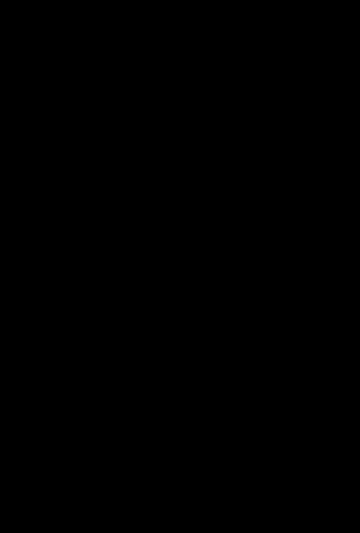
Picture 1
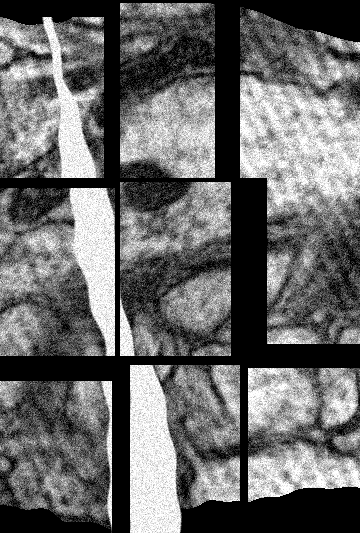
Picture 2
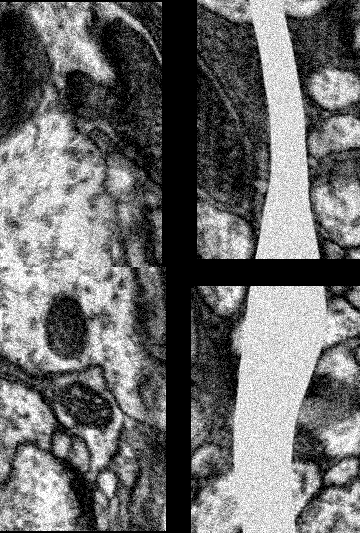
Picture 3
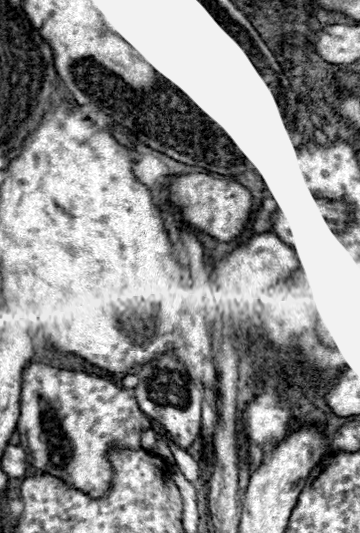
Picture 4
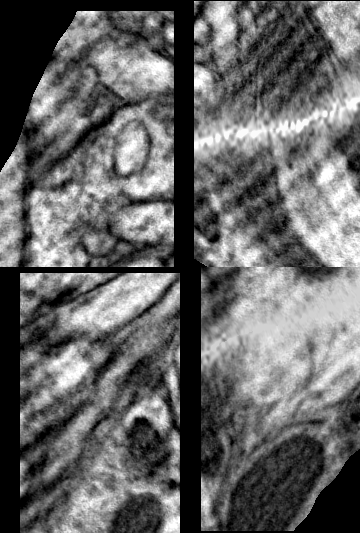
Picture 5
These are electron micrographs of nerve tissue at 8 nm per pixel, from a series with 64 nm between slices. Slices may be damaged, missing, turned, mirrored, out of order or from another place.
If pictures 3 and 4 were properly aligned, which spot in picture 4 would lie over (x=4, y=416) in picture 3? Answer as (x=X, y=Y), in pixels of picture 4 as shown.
(x=82, y=412)

